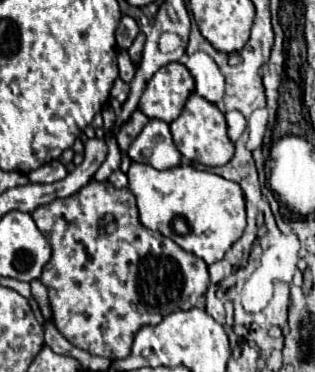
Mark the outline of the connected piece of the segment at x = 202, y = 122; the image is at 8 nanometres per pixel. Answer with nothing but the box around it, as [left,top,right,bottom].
[171,92,233,166]

